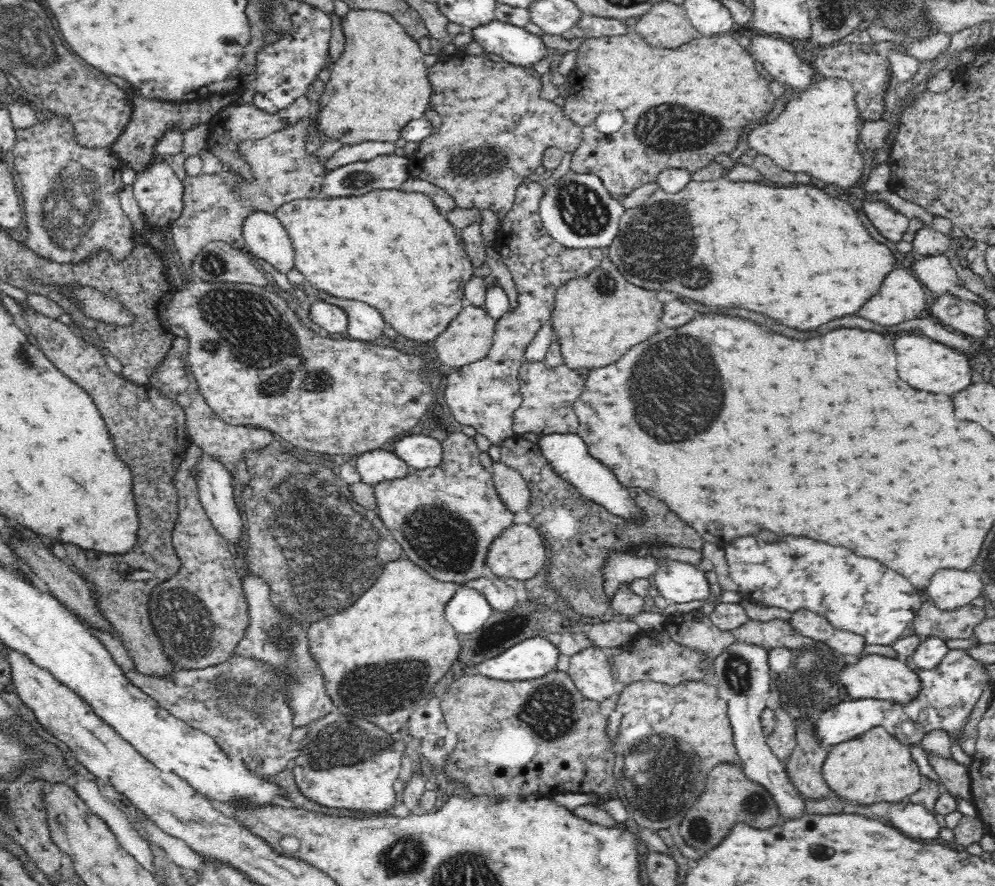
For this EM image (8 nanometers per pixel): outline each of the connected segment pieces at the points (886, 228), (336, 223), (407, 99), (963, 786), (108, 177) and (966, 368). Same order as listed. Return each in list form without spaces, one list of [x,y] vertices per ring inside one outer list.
[[[882,200],[864,201],[862,206],[870,222],[884,238],[895,243],[902,240],[902,236],[908,231],[908,217]]]
[[[386,189],[366,191],[362,195],[314,196],[293,199],[290,202],[286,202],[274,214],[276,218],[281,220],[292,241],[293,251],[295,253],[295,267],[305,276],[306,282],[310,282],[322,294],[324,293],[348,301],[360,300],[360,302],[366,302],[372,308],[380,310],[380,314],[384,314],[384,320],[398,334],[402,334],[402,336],[411,338],[412,340],[418,340],[420,343],[426,342],[432,344],[435,338],[444,332],[445,327],[460,314],[465,304],[465,301],[462,300],[464,286],[474,276],[474,266],[472,266],[472,262],[470,262],[464,246],[460,244],[460,236],[456,234],[454,225],[446,220],[446,216],[442,216],[441,211],[428,195],[419,192]]]
[[[351,9],[350,13],[341,20],[341,25],[344,37],[346,37],[346,46],[342,55],[333,65],[330,78],[328,82],[325,83],[324,93],[319,98],[318,107],[320,112],[315,116],[316,128],[325,136],[329,136],[331,140],[339,140],[343,145],[358,144],[366,141],[394,142],[401,144],[402,138],[400,138],[400,132],[402,132],[402,129],[412,120],[423,118],[428,106],[431,104],[431,82],[427,77],[428,68],[424,66],[424,59],[422,59],[424,58],[424,54],[420,51],[416,40],[412,39],[412,36],[408,33],[406,27],[396,20],[394,16],[388,15],[388,12]]]
[[[928,752],[924,755],[933,766],[934,774],[941,780],[942,790],[954,798],[971,799],[970,767],[961,765],[952,757],[943,758]]]
[[[50,118],[47,122],[37,122],[25,129],[15,129],[16,140],[10,150],[10,161],[20,174],[22,189],[20,194],[24,200],[23,227],[28,231],[27,247],[36,255],[56,264],[78,264],[80,261],[95,259],[97,255],[106,253],[115,262],[130,257],[139,236],[132,218],[128,218],[128,210],[124,210],[124,202],[120,202],[120,191],[124,190],[121,172],[126,167],[109,147],[89,149],[83,147],[73,136],[73,126],[64,118]]]
[[[904,334],[896,342],[896,358],[898,358],[898,374],[902,380],[906,380],[916,390],[932,390],[934,394],[944,392],[948,396],[956,394],[958,390],[964,390],[964,386],[970,386],[970,376],[976,376],[970,370],[968,354],[962,349],[956,349],[946,343],[936,342],[932,338]]]

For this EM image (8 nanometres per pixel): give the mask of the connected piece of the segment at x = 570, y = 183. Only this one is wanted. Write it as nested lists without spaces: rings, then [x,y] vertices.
[[[568,170],[554,185],[544,188],[540,198],[539,215],[548,234],[562,246],[574,248],[604,248],[610,246],[619,231],[619,220],[625,211],[621,199],[613,196],[601,178]]]

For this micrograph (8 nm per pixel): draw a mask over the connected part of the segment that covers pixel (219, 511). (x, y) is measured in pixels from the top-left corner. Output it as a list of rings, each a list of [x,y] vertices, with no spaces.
[[[205,453],[200,455],[196,470],[199,472],[199,500],[211,524],[226,540],[238,546],[244,520],[234,503],[234,478],[220,462]]]

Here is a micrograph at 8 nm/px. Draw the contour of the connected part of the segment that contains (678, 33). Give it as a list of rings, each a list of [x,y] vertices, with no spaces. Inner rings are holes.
[[[658,2],[637,21],[633,28],[651,46],[672,48],[683,46],[699,37],[682,5]]]

